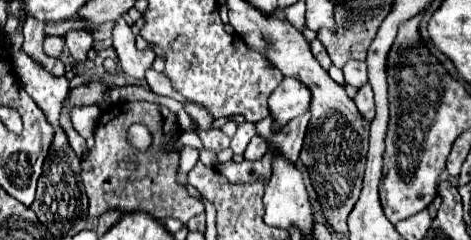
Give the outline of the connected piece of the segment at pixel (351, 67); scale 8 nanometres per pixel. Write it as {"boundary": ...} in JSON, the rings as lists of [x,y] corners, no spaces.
{"boundary":[[[348,61],[344,65],[344,77],[346,77],[348,85],[362,87],[368,81],[368,77],[366,77],[366,61]]]}

